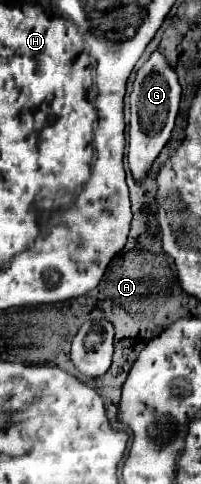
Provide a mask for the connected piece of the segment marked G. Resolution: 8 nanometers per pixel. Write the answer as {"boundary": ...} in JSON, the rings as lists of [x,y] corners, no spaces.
{"boundary":[[[156,50],[150,60],[138,70],[132,94],[130,94],[130,142],[128,142],[128,164],[134,180],[140,184],[146,176],[160,150],[170,138],[174,120],[180,106],[180,84],[176,72],[166,64],[164,56]]]}

